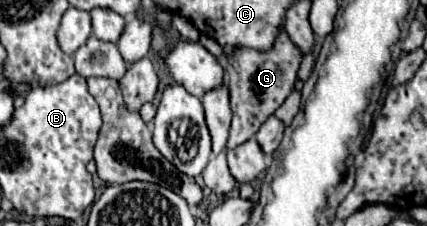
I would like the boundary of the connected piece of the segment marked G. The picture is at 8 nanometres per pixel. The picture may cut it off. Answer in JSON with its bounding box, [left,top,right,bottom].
[224,28,302,148]

